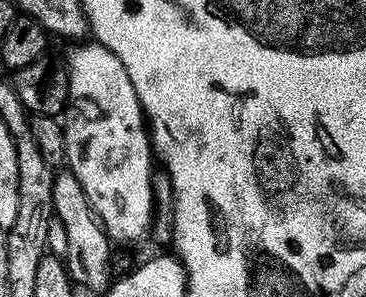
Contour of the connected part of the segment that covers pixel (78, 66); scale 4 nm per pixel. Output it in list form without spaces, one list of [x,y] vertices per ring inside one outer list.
[[[87,43],[72,47],[75,49],[71,56],[66,57],[69,100],[61,117],[67,147],[65,164],[77,182],[81,182],[81,190],[85,190],[85,198],[89,198],[108,237],[116,245],[135,244],[146,238],[151,228],[151,211],[155,208],[155,188],[151,185],[153,149],[149,125],[143,115],[143,107],[139,105],[137,90],[133,90],[133,82],[129,82],[129,74],[125,74],[125,66],[121,66],[121,58],[117,58],[117,54],[110,52],[103,44]]]

